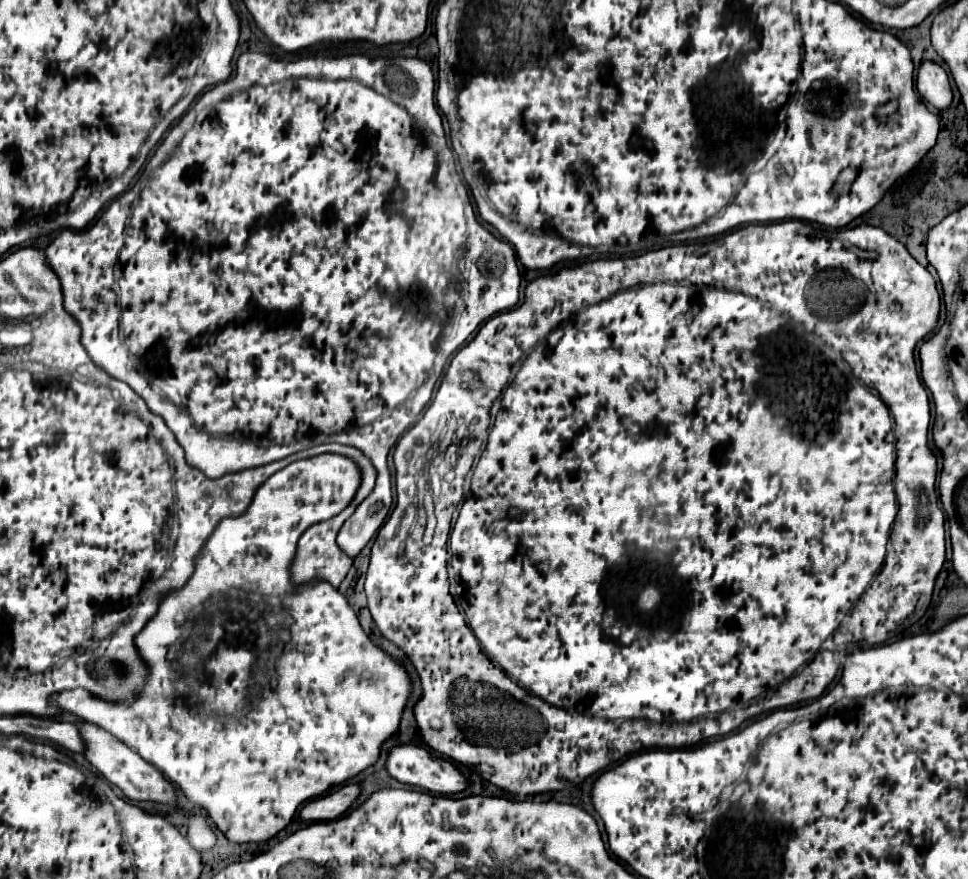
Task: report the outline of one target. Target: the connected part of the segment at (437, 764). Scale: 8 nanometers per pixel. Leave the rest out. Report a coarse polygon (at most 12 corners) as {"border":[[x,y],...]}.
{"border":[[396,745],[386,771],[430,793],[468,787],[444,757],[418,745]]}

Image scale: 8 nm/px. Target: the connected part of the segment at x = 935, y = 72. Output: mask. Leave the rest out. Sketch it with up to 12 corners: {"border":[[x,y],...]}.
{"border":[[922,61],[916,87],[936,109],[952,101],[948,75],[934,61]]}

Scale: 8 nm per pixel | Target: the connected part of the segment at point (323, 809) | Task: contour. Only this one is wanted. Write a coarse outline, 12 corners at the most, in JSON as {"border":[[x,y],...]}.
{"border":[[342,785],[300,809],[302,821],[332,821],[358,797],[358,785]]}

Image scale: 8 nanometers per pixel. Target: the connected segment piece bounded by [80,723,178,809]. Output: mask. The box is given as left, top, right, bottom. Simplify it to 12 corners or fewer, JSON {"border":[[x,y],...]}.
{"border":[[80,727],[86,759],[132,801],[178,809],[172,783],[114,735]]}

